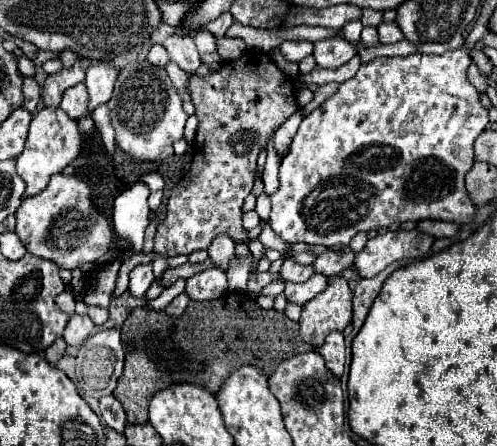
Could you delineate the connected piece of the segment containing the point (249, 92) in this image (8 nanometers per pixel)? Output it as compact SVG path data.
M243 53L239 59L223 61L219 69L211 71L205 77L197 77L197 73L189 75L187 91L197 111L199 129L195 137L195 157L191 169L177 181L173 187L169 201L167 201L167 215L163 223L157 227L153 253L157 257L171 257L171 255L191 255L197 249L209 249L211 241L225 233L233 239L233 243L249 245L247 231L241 225L241 205L243 199L251 193L255 183L255 169L257 169L257 155L261 149L267 147L269 137L299 109L293 85L289 83L287 75L267 57L269 53Z

